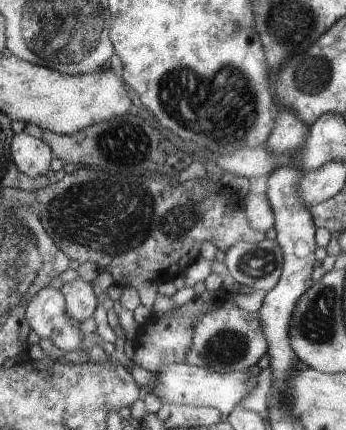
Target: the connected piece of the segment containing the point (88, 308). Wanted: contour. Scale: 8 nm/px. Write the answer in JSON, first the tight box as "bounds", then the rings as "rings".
{"bounds":[61,278,99,321],"rings":[[[77,278],[64,284],[61,290],[66,293],[69,313],[77,321],[87,321],[89,317],[92,318],[97,313],[99,296],[97,297],[95,293],[93,282]]]}

